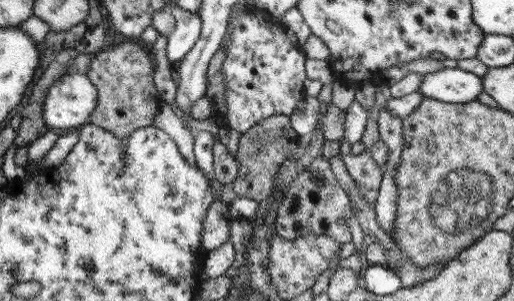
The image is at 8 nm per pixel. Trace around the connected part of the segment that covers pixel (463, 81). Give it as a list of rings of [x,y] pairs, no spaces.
[[[442,69],[424,75],[420,95],[444,103],[472,103],[484,91],[484,81],[470,71]]]

